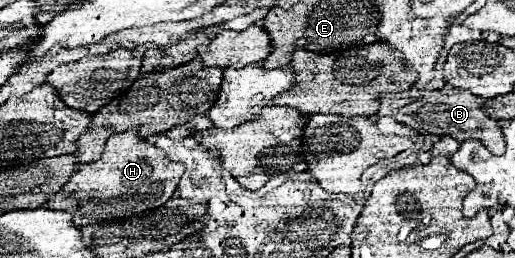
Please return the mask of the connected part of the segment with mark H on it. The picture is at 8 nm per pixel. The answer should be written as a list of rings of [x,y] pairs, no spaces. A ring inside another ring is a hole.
[[[127,130],[113,134],[105,142],[103,156],[91,164],[83,164],[83,168],[77,170],[59,192],[49,196],[47,206],[69,212],[77,226],[125,218],[163,206],[175,192],[183,172],[183,164],[171,162],[161,148],[139,138],[137,130]]]

